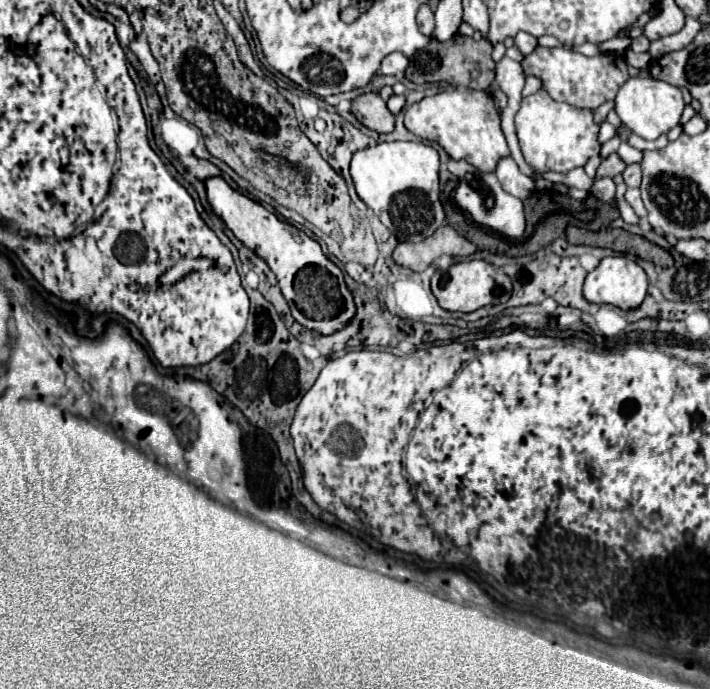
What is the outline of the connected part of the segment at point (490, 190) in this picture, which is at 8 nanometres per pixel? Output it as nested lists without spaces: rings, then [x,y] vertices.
[[[450,159],[448,163],[448,171],[454,173],[460,183],[456,187],[456,203],[470,213],[470,217],[480,223],[480,226],[489,227],[493,231],[501,234],[509,239],[521,239],[524,235],[524,209],[522,209],[522,201],[510,193],[506,193],[496,175],[494,173],[482,173],[476,167],[472,167],[466,161],[456,161]]]

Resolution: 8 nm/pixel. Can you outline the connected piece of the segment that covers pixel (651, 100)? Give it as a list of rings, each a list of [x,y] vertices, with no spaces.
[[[632,77],[628,79],[616,95],[616,113],[626,127],[644,139],[656,139],[680,123],[684,111],[684,99],[678,87],[658,81],[654,77]]]

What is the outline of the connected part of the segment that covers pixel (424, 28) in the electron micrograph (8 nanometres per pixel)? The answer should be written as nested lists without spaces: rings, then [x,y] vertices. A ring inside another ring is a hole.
[[[422,5],[416,19],[418,19],[420,31],[430,37],[430,35],[432,35],[432,27],[434,27],[434,13],[430,11],[430,7],[428,7],[428,5]]]

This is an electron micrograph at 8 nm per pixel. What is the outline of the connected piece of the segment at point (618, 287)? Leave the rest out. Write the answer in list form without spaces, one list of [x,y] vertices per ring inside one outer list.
[[[604,257],[600,261],[600,265],[588,273],[586,281],[584,281],[584,297],[590,303],[598,303],[598,305],[614,305],[622,311],[628,309],[636,309],[642,305],[644,297],[646,297],[646,289],[648,289],[648,277],[644,273],[644,269],[634,263],[628,257]]]

